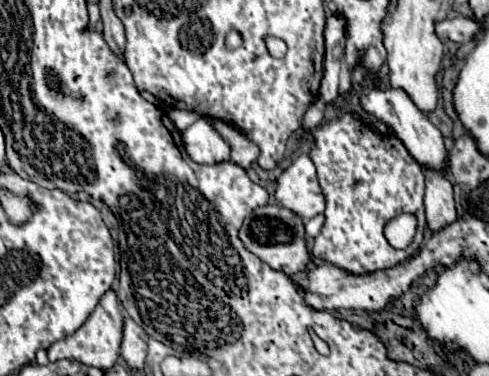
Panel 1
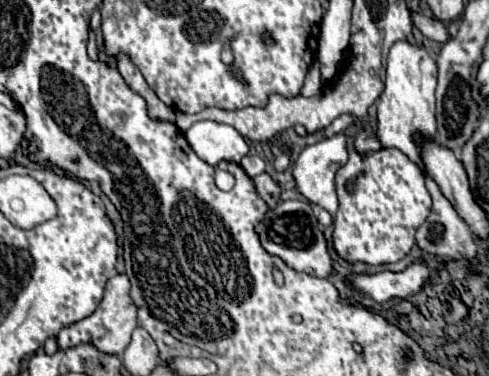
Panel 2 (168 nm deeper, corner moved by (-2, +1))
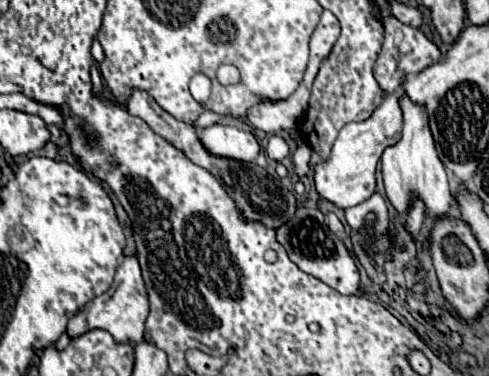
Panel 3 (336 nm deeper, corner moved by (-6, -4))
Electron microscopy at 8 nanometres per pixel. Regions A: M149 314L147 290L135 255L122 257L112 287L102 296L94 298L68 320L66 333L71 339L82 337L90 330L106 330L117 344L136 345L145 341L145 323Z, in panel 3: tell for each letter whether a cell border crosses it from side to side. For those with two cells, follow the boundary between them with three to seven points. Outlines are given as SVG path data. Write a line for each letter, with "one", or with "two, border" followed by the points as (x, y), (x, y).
A: one

